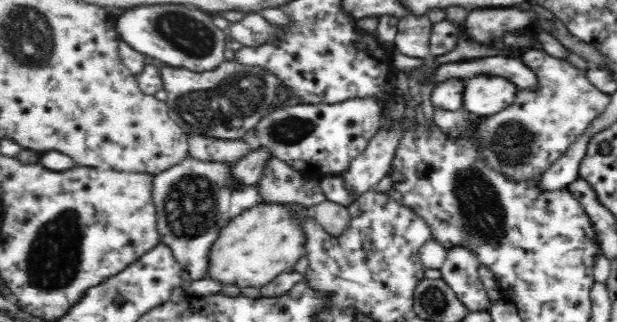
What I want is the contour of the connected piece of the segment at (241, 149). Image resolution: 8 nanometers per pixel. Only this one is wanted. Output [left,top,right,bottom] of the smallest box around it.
[187,134,255,162]

